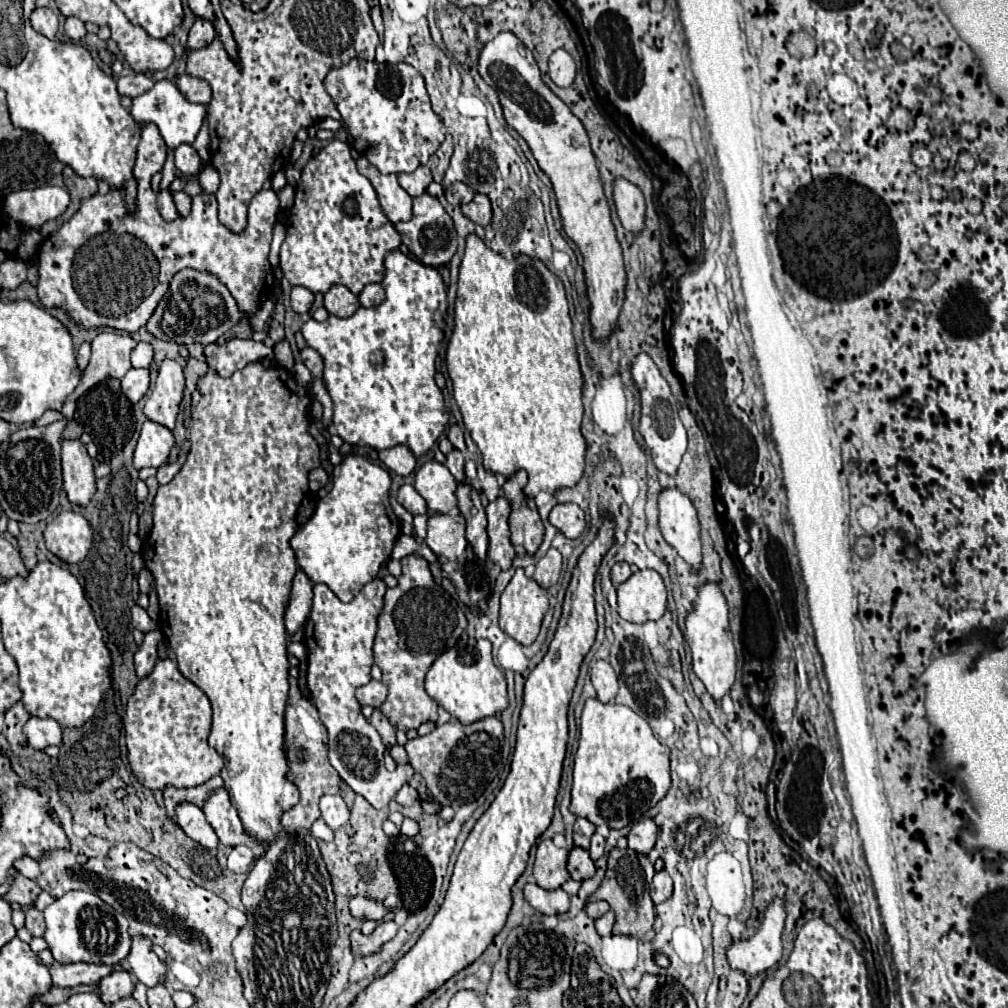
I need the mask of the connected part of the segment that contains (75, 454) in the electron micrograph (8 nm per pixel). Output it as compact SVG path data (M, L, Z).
M80 440L62 442L62 480L68 500L76 506L88 506L96 492L94 464Z

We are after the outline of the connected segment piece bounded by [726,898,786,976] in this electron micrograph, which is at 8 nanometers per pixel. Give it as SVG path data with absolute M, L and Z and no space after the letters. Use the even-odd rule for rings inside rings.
M774 898L764 910L758 930L750 938L732 942L726 948L728 964L736 970L742 970L748 976L766 972L772 966L776 966L782 958L784 920L784 898Z

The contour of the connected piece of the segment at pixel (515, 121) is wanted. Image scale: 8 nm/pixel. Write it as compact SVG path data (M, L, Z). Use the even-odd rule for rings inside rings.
M500 32L490 42L482 44L478 72L484 82L498 92L506 124L526 140L540 170L554 186L564 230L584 256L586 286L592 304L592 334L594 338L606 338L614 330L624 302L626 272L622 262L622 248L616 240L610 208L600 184L600 174L596 172L596 158L588 148L588 134L570 108L542 82L532 52L512 32Z

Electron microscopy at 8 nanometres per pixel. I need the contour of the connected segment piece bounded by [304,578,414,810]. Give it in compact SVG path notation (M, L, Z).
M374 578L352 602L344 604L326 584L314 584L314 604L304 630L304 644L308 648L308 688L320 712L320 720L328 730L330 764L356 794L364 796L378 810L386 808L396 796L398 782L408 782L414 774L410 764L398 766L394 772L386 770L386 748L380 736L376 736L376 728L372 728L372 724L368 724L368 720L362 716L362 706L354 696L360 684L368 684L372 680L372 644L384 592L384 580Z

